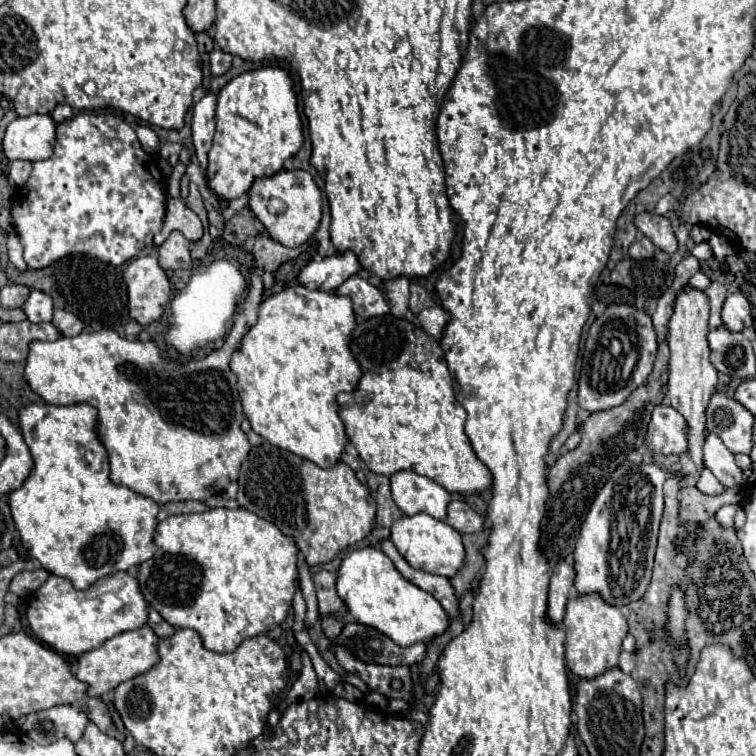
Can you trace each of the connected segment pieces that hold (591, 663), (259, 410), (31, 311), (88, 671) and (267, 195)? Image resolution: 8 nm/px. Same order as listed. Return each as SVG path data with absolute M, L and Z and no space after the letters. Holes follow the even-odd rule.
M598 594L578 596L566 604L564 630L566 630L566 666L574 676L596 678L598 674L604 674L606 670L618 666L622 640L628 634L628 624L620 608L606 604Z
M296 284L272 294L260 304L258 322L248 330L240 350L236 350L230 360L230 368L238 376L244 414L248 416L252 430L270 444L306 458L320 468L332 468L340 460L348 442L344 422L338 416L336 396L340 392L354 392L358 380L362 378L362 368L358 366L354 354L350 354L354 326L356 318L350 298L322 290L308 290L306 286Z
M32 290L28 300L24 302L22 310L26 312L30 322L50 322L52 320L52 298L44 292Z
M142 626L132 632L122 632L110 640L106 640L100 648L94 648L80 656L76 678L88 684L88 696L102 696L108 690L114 690L120 682L130 680L158 664L158 642L160 638L152 628Z
M280 170L278 174L270 176L270 178L258 178L250 192L250 208L256 214L256 218L266 226L268 234L272 240L280 242L282 246L288 248L296 248L300 244L304 244L318 228L320 218L322 218L322 194L314 182L314 178L304 172L304 170ZM276 196L280 200L286 202L286 212L284 214L270 214L268 212L268 200Z

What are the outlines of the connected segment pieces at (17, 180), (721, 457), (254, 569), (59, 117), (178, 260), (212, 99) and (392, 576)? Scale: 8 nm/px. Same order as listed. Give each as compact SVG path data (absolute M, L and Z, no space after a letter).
M28 160L10 162L10 172L8 172L10 184L16 186L16 188L22 188L26 184L30 172L32 172L32 162L28 162Z
M708 434L704 442L704 466L712 470L724 488L734 488L740 482L740 468L734 462L734 454L716 434Z
M210 508L202 514L182 514L182 516L168 516L164 522L158 524L156 528L156 546L158 550L154 552L154 556L150 560L146 560L144 564L140 564L140 570L138 570L138 582L140 582L140 590L144 594L144 598L148 600L148 604L160 612L160 616L170 622L174 628L192 628L196 630L202 640L204 640L204 646L208 650L214 650L214 652L234 652L242 640L246 638L252 638L252 636L258 636L258 634L266 634L270 632L272 628L276 628L278 624L282 624L282 620L286 618L290 606L292 606L292 598L298 590L298 546L294 542L294 538L290 538L288 534L282 534L278 526L274 526L272 522L266 522L264 518L258 518L256 514L248 512L246 508L234 508L234 510L228 510L228 508Z
M58 104L56 106L56 110L52 112L52 118L56 120L56 122L64 122L64 120L70 120L70 118L74 118L76 114L74 114L74 110L68 106L68 104Z
M174 230L168 240L158 248L158 262L164 270L192 268L190 242L178 230Z
M208 90L206 96L198 100L192 108L192 140L196 146L196 156L200 160L202 172L206 172L208 150L212 146L214 116L216 116L216 94Z
M360 548L348 552L338 570L336 590L356 622L376 628L398 646L430 642L434 636L444 634L450 622L440 602L432 594L402 578L392 560L378 548Z

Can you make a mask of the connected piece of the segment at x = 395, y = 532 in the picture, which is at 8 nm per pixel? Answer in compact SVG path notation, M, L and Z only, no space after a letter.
M428 514L402 516L400 520L396 520L392 524L390 540L394 542L398 552L406 558L406 562L416 570L424 570L424 572L430 572L430 574L454 578L456 572L464 566L466 552L464 552L464 546L462 546L460 532L456 532L450 524L446 524L442 520L436 520Z

